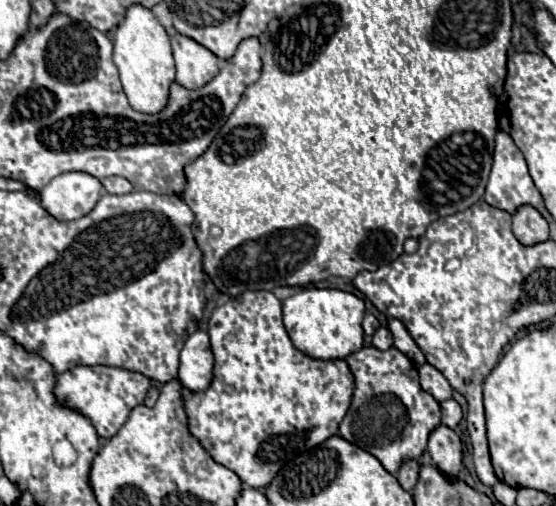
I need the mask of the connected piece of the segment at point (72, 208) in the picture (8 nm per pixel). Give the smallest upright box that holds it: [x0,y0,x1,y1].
[36,171,104,223]

